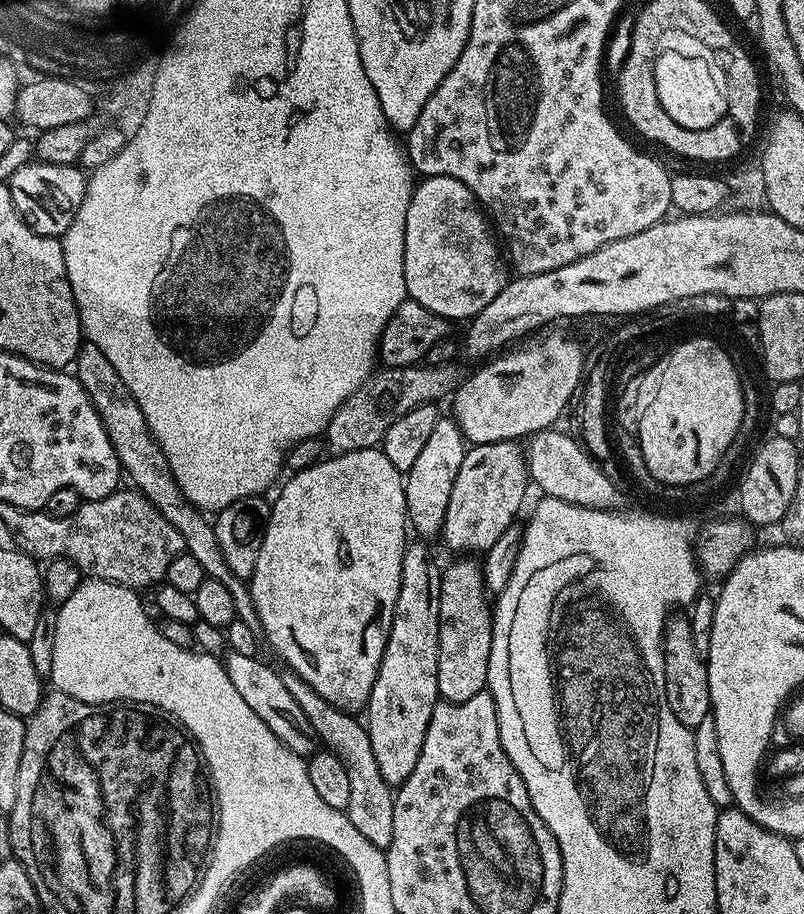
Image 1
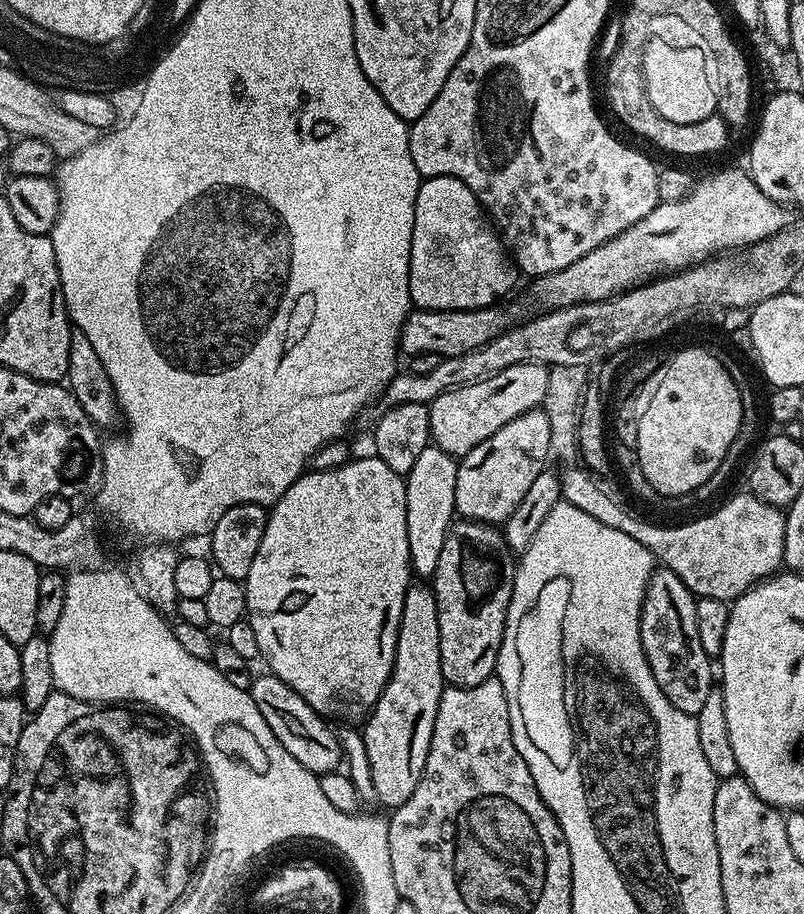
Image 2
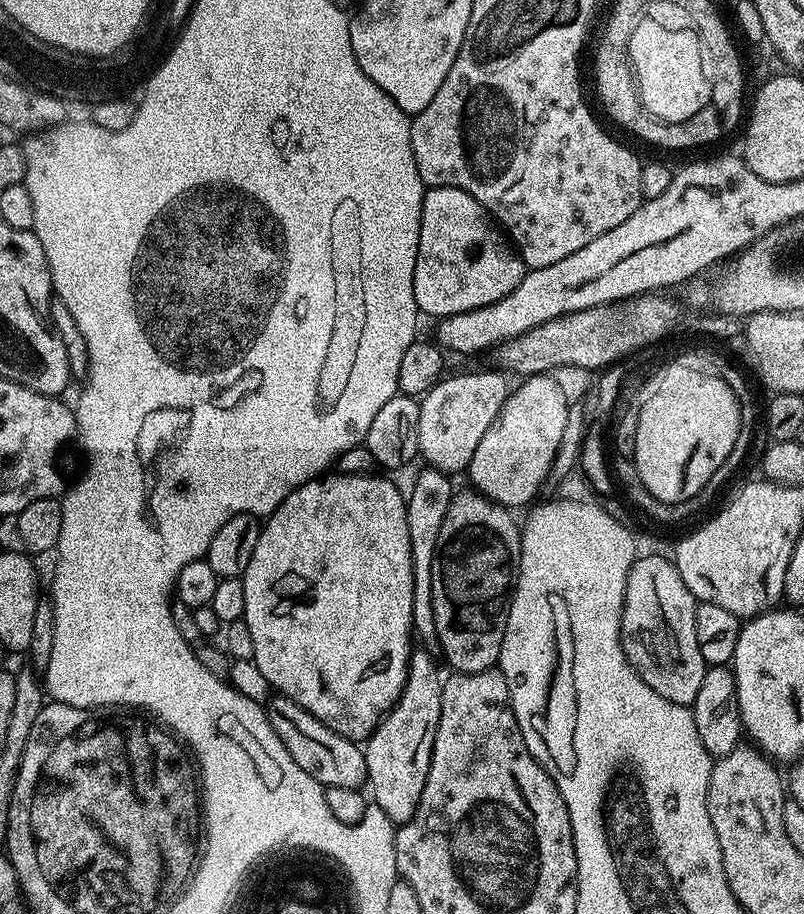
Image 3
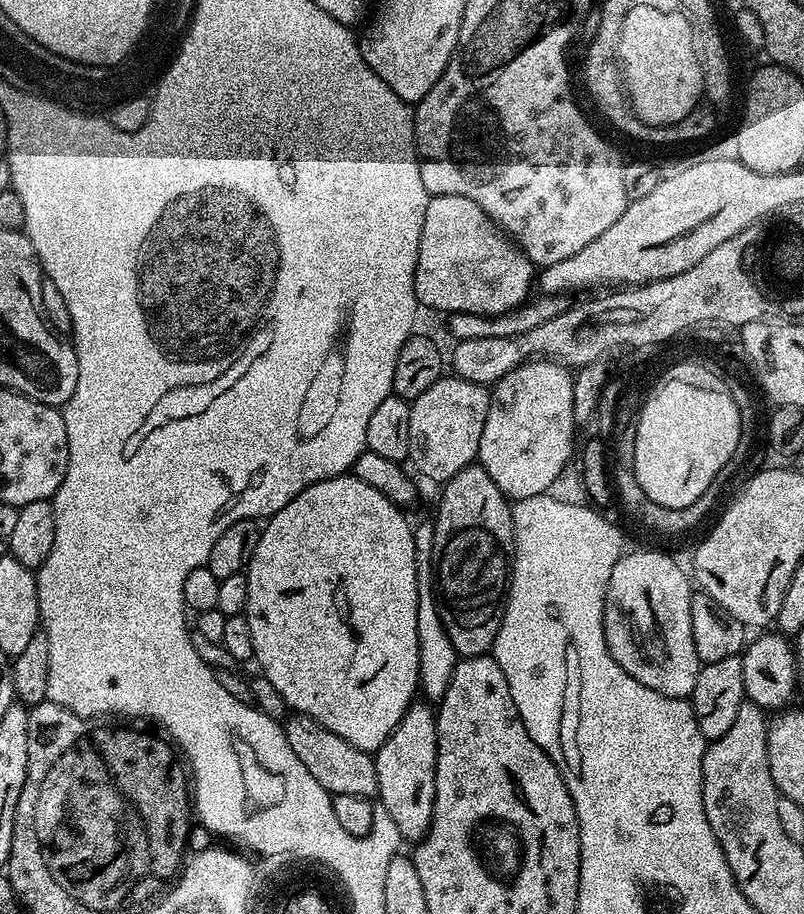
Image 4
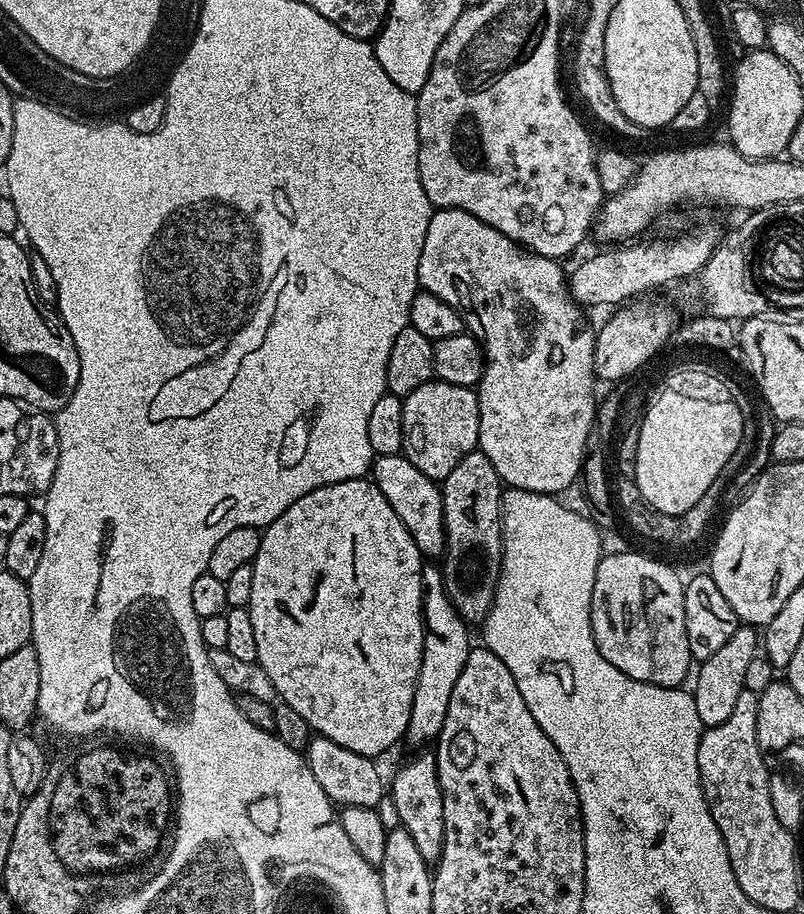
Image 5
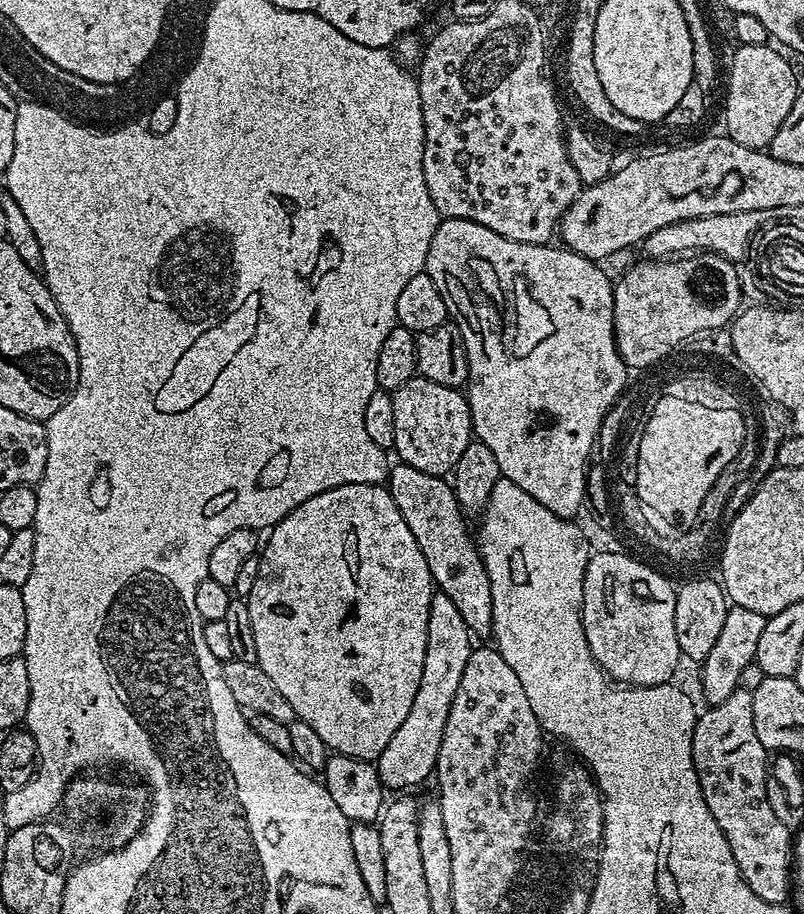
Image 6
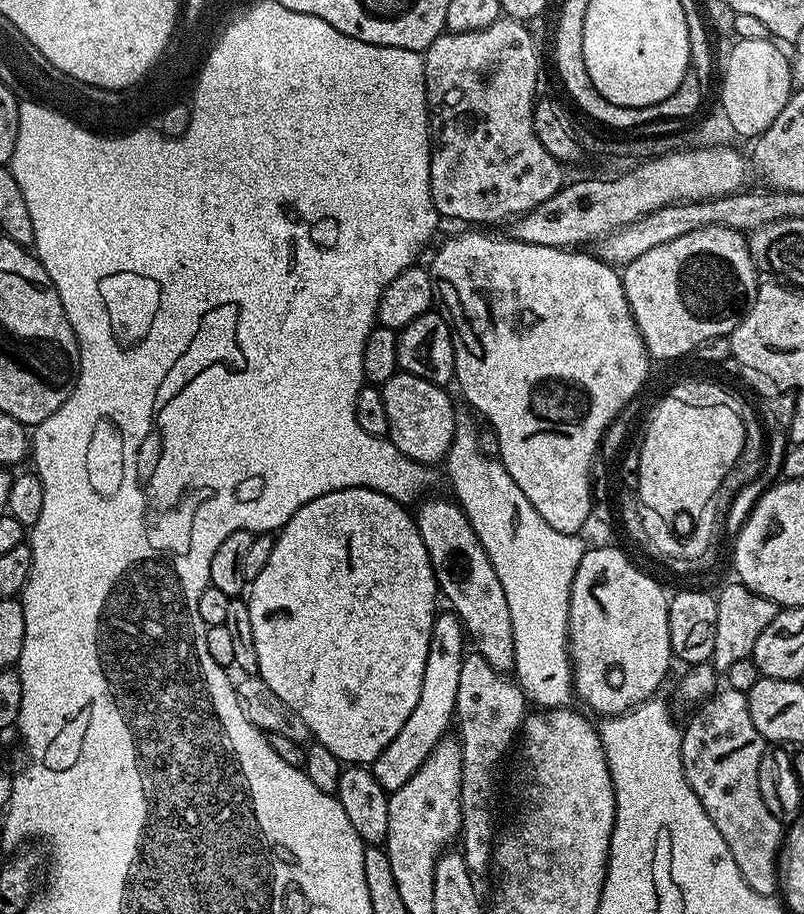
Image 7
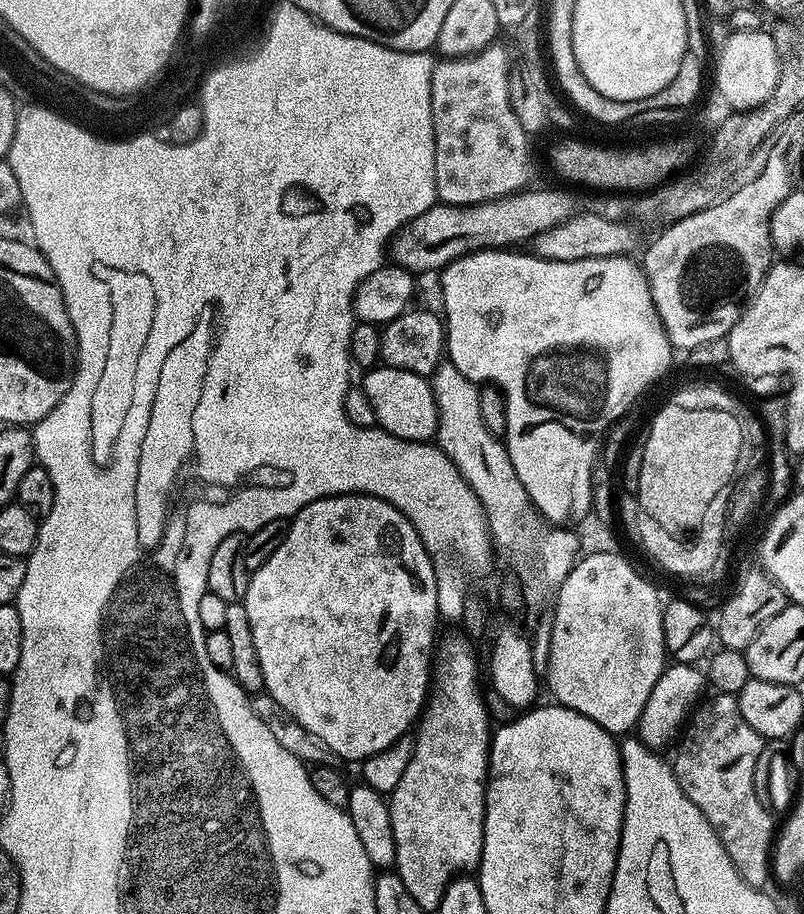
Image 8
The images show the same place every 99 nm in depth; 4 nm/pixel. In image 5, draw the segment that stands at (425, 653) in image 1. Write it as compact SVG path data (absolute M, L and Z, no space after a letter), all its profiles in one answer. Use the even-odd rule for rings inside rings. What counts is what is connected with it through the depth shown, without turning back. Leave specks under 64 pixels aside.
M420 750L413 760L408 760L390 780L390 804L396 811L399 823L414 838L418 854L429 862L439 860L444 841L444 811L442 810L442 781L436 777L436 754L432 750Z

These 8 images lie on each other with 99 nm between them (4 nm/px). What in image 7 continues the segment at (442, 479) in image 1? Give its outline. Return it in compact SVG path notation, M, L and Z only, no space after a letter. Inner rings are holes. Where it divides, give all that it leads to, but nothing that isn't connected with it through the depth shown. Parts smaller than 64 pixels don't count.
M444 610L439 613L430 634L430 650L426 650L426 674L422 674L422 694L418 694L418 706L414 706L414 714L406 718L406 726L394 734L394 742L378 754L370 767L378 786L389 794L402 790L418 768L438 746L438 742L449 735L456 714L458 698L458 678L462 674L462 662L466 655L466 633L455 612Z

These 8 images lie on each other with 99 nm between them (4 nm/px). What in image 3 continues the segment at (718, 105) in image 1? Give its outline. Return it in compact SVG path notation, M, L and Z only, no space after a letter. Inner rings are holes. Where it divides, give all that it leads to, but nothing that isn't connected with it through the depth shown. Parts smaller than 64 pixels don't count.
M641 19L630 34L629 58L643 111L666 124L681 124L709 107L710 83L702 74L699 38L691 27L667 28L656 20Z

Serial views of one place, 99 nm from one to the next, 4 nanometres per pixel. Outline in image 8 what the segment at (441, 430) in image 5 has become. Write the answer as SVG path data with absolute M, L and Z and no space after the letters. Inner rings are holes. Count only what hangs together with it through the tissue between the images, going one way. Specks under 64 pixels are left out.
M387 366L369 368L363 373L362 387L370 406L374 406L377 425L383 431L403 440L428 442L435 437L438 426L438 406L429 377L410 374Z

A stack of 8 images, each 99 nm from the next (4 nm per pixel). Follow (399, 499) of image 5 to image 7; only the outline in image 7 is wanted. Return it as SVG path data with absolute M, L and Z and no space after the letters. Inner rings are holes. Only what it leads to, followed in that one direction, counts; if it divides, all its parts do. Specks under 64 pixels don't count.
M431 496L419 501L420 509L415 509L414 519L430 554L439 595L448 599L447 607L460 619L474 651L482 654L494 670L511 673L514 636L510 626L510 610L506 606L506 590L502 590L502 582L498 582L498 574L494 574L494 566L460 505L452 498L443 500L440 496Z

